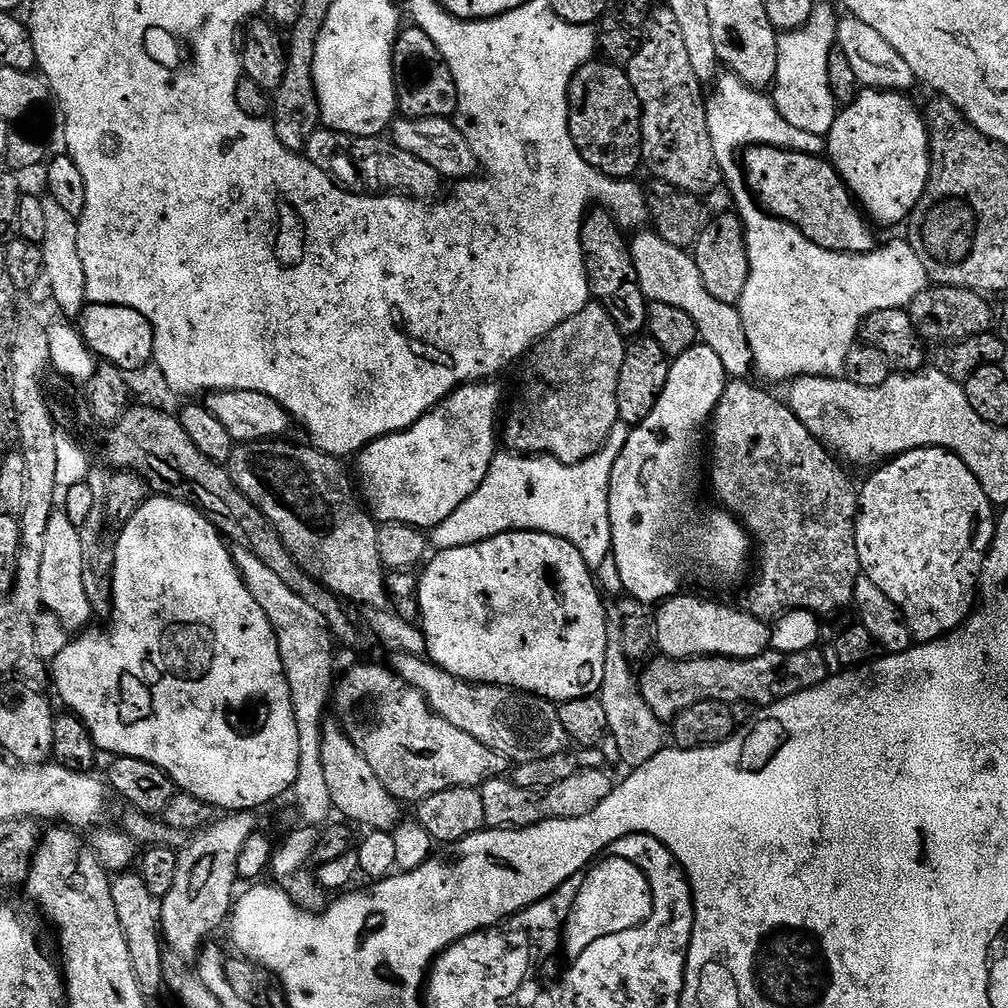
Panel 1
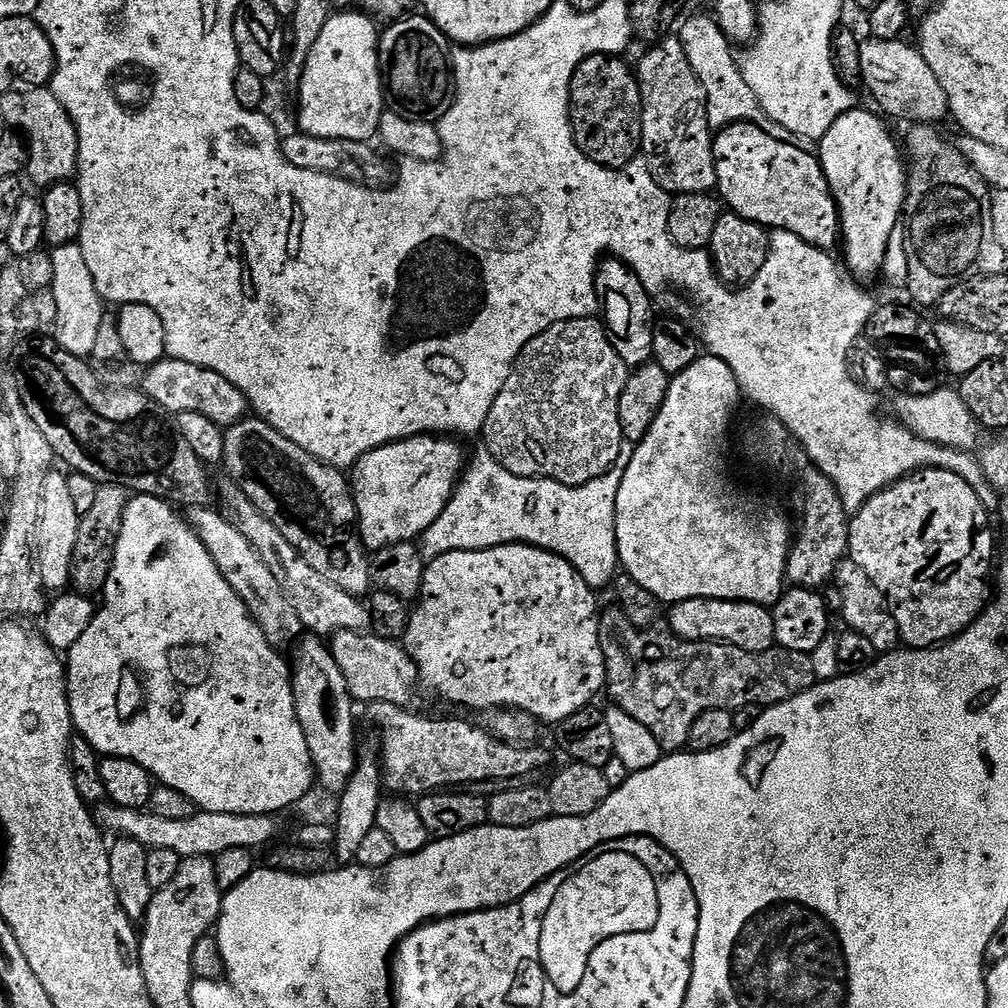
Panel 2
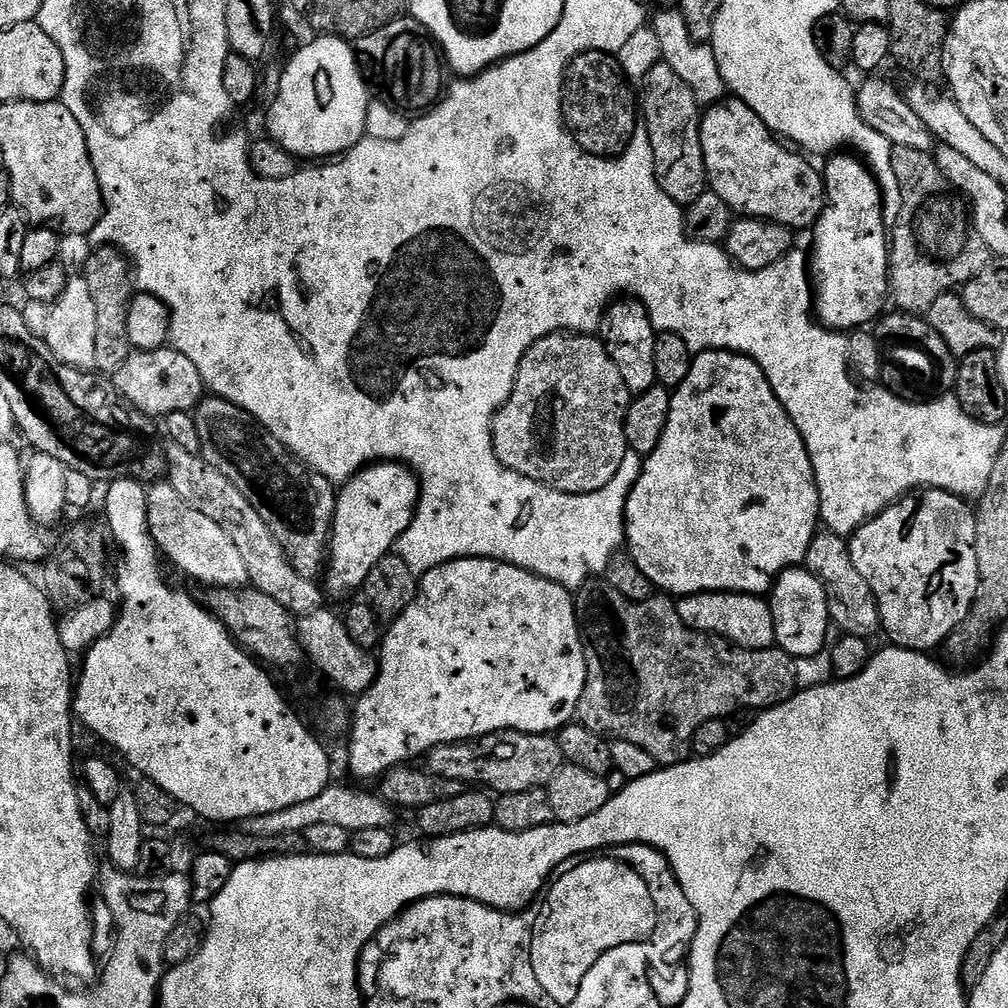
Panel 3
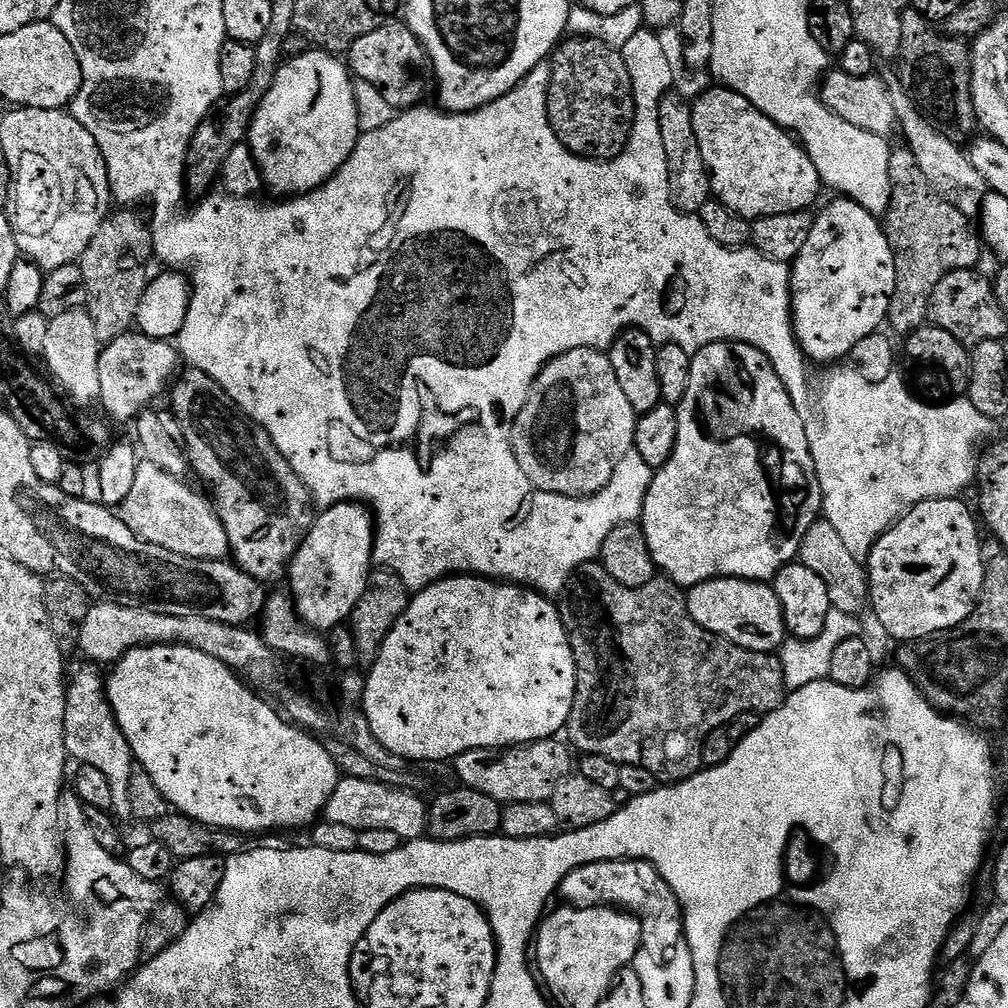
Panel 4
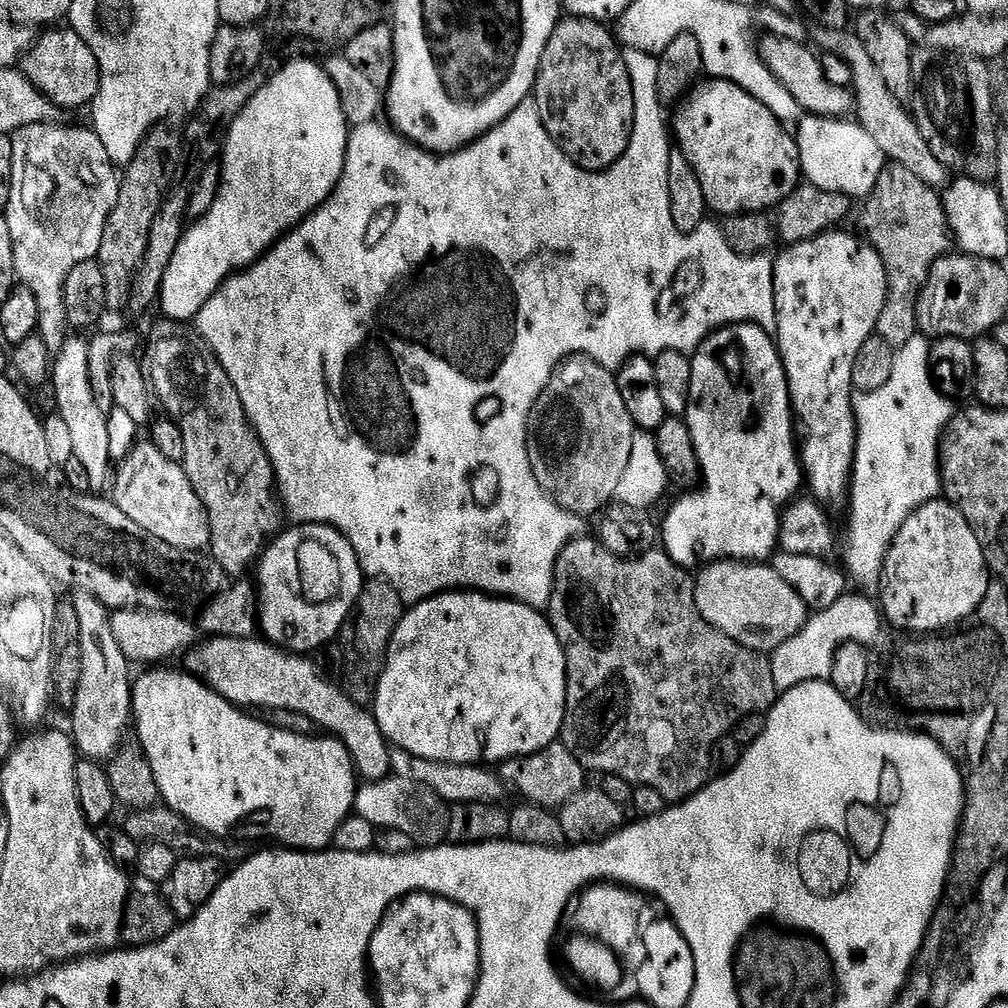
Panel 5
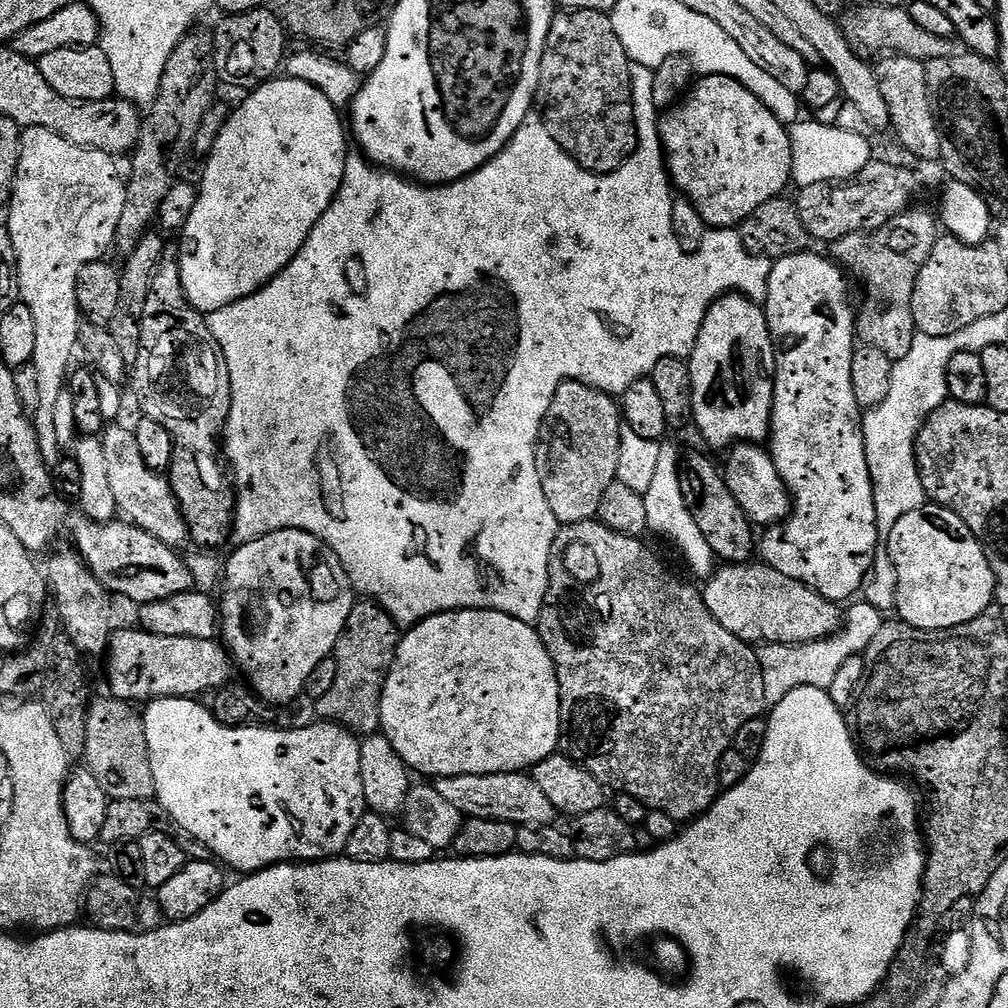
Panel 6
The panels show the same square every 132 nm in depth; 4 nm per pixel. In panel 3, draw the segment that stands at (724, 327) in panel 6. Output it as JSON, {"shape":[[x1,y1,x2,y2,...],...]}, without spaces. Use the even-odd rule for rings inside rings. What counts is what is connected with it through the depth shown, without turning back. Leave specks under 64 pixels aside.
{"shape":[[741,352,699,353,693,359,690,374,686,374,686,382,682,382,672,392,670,418,666,422,666,430,662,430,662,442,654,446,649,456,643,457,640,477,628,495,624,511,627,555,631,556,638,570,642,570,649,584,661,593,676,598,693,596,699,592,741,592,744,596,763,597,771,593,772,585,785,570,804,564,810,542,816,537,820,523,820,491,806,442,798,426,794,426,790,414,786,414,782,402,778,402,764,371]]}

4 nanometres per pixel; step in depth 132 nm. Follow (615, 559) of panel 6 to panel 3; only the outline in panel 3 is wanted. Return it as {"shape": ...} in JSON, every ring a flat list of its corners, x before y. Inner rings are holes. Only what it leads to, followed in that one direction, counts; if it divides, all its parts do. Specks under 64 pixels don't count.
{"shape":[[589,582,580,587,574,596,576,611,580,622,580,635,584,642,584,661,586,662,586,686,582,690,582,698,576,707,576,716,579,723,596,732,600,737,615,740,625,740,646,750,657,765,671,766,689,759,692,750,692,739,694,730,702,726,702,722,711,720,722,720,730,718,736,712,745,710,767,710,775,708,777,704,784,704,796,695,798,687,796,685,795,670,796,660,786,654,778,647,771,648,743,648,737,644,731,644,723,636,713,636,706,632,696,632,682,618,678,618,676,600,668,594,654,594,648,600,627,600,618,590,614,590,607,582]]}

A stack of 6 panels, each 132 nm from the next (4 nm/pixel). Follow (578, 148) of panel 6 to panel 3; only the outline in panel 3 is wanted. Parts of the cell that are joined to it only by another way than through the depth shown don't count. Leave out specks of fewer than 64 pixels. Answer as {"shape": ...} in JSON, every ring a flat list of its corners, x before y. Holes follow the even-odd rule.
{"shape":[[586,52,575,57,564,73,564,125,568,127,578,146,592,156,615,158,625,152,632,135,638,131,638,100,632,97,633,85,624,75,615,55,602,52]]}

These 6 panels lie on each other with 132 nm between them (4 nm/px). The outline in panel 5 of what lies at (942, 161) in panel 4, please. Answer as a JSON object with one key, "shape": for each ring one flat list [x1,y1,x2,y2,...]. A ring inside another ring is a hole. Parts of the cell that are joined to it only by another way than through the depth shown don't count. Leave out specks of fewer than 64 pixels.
{"shape":[[817,27,815,47,821,53,842,58,846,66,852,71,852,90,854,112,857,123,864,128,882,150,885,159,895,164,906,166,916,177,922,178,927,185,935,188,943,187,948,180,948,169,938,162,937,156,930,150,929,144,921,137,913,115,905,105,890,93,882,73,874,66,869,51,863,45,862,39,856,36,855,31,845,29,826,29]]}

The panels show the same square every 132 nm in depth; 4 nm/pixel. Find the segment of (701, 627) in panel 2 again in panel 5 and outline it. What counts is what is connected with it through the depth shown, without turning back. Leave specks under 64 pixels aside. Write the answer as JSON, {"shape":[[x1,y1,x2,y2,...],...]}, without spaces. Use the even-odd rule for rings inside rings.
{"shape":[[718,560,701,567,694,579,696,605,702,618,755,652,773,653,809,620,810,609,804,599,767,563]]}

